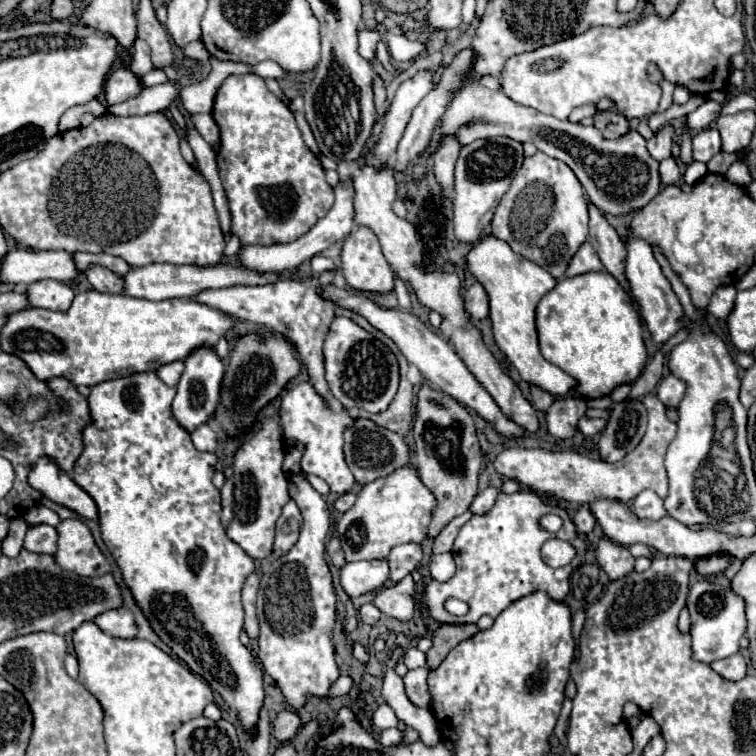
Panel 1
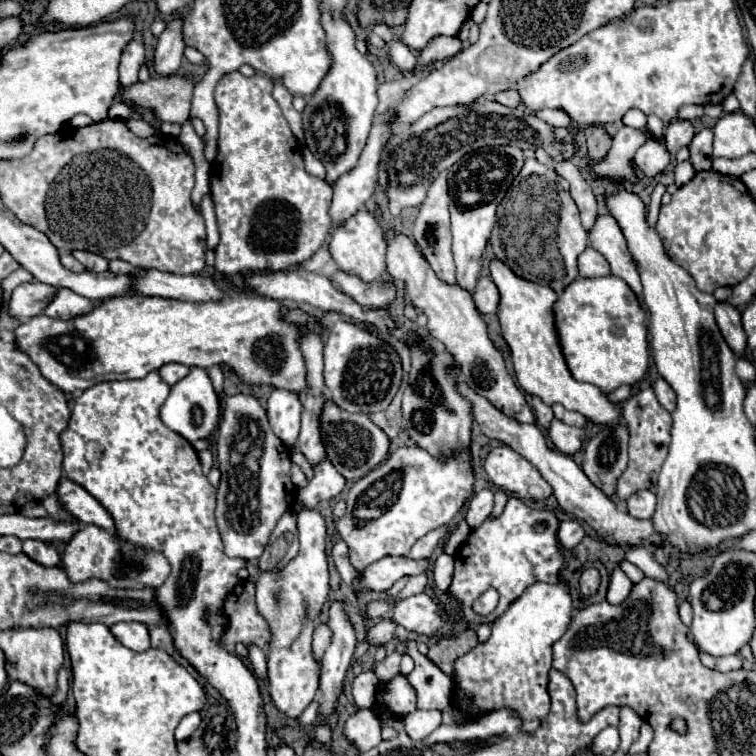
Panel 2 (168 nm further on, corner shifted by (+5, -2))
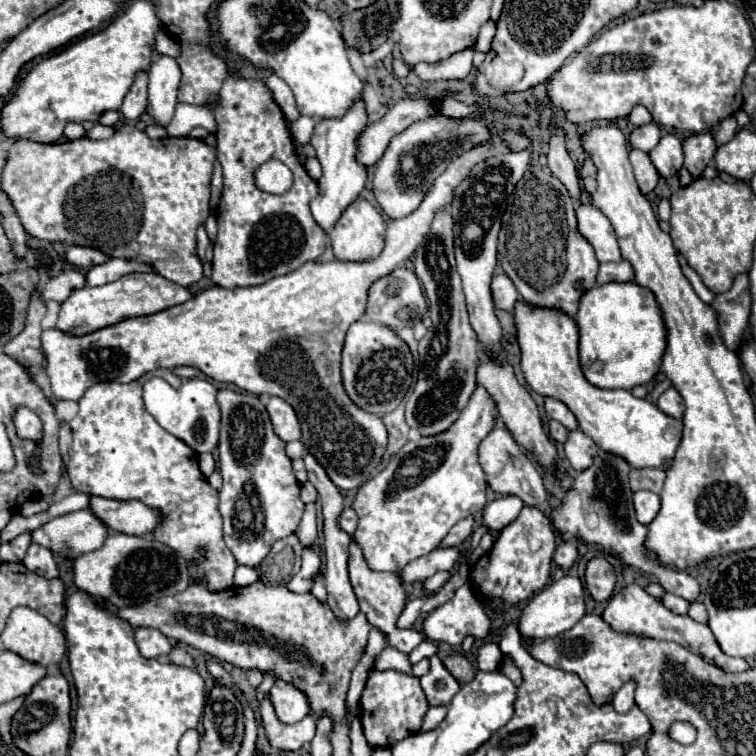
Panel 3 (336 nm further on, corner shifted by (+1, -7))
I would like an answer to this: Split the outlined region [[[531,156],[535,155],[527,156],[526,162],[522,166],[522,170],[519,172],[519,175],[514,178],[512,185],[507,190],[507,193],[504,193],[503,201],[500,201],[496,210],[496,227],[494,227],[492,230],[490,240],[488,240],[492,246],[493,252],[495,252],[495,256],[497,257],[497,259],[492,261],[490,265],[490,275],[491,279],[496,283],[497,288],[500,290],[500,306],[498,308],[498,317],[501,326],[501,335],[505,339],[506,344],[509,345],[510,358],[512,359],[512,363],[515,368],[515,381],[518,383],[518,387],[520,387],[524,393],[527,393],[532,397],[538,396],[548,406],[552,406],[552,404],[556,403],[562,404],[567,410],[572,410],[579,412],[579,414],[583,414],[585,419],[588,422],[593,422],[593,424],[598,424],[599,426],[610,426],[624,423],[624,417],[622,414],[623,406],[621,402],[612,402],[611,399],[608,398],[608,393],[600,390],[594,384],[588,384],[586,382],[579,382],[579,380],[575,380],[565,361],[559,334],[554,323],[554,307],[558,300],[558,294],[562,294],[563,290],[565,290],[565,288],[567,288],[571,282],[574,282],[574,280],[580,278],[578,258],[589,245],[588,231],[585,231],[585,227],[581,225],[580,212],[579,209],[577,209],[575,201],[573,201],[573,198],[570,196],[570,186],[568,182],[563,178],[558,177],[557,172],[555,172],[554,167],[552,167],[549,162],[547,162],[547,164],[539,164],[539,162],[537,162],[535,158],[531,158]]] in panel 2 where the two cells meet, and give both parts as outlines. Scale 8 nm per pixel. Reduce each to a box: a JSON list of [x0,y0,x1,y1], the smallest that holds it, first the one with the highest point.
[[488,155,589,295],[490,259,624,426]]

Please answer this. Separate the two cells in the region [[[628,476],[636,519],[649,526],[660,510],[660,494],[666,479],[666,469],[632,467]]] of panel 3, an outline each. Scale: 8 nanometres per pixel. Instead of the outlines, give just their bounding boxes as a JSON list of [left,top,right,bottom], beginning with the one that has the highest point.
[[628,467,666,494],[632,490,660,526]]

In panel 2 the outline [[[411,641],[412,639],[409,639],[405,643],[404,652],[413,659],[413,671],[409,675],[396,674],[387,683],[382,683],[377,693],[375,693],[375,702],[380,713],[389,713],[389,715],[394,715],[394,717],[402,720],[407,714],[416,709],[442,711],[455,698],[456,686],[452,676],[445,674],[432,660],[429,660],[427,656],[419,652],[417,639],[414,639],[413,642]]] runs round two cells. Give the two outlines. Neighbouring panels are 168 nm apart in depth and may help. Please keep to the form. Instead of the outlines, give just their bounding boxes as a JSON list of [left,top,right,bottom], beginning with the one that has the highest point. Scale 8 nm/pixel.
[[405,639,455,711],[375,673,418,720]]

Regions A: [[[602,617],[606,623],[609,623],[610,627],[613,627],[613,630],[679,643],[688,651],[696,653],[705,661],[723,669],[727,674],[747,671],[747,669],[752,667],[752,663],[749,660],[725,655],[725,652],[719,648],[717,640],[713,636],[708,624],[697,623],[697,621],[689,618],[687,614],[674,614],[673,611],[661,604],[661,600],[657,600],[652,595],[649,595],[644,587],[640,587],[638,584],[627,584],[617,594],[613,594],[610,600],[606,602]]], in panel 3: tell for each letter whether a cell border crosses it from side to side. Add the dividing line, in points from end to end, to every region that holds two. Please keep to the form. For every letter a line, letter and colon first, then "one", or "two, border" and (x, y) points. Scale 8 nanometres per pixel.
A: one

